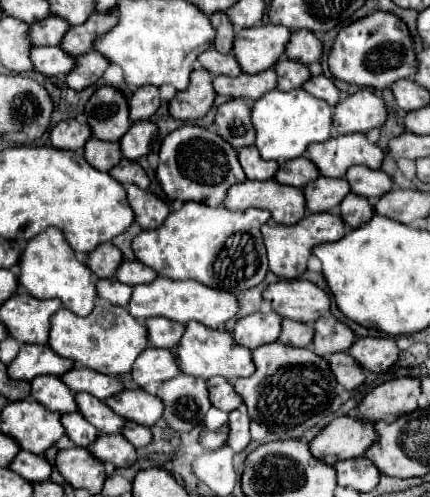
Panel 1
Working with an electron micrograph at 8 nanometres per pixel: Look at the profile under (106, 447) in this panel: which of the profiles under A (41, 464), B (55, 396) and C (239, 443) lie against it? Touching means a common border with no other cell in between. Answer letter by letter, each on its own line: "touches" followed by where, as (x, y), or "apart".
A: apart
B: apart
C: apart

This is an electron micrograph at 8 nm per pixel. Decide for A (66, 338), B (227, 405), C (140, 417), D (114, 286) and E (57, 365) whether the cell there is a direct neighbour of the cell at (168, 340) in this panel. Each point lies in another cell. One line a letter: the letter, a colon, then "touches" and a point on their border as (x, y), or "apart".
A: touches (146, 332)
B: apart
C: apart
D: apart
E: apart

